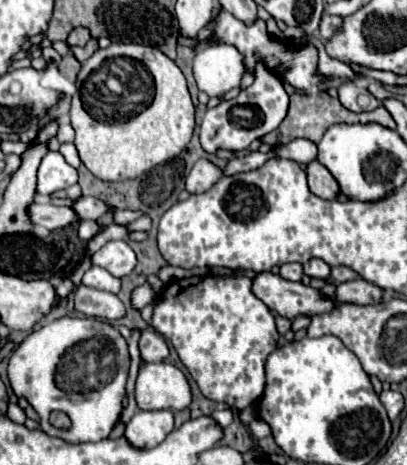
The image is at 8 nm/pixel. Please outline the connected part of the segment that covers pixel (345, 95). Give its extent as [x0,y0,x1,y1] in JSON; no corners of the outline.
[338,80,370,112]

